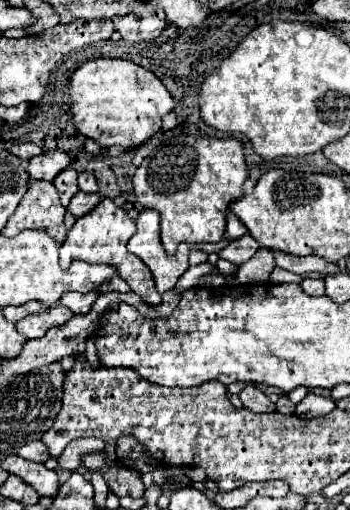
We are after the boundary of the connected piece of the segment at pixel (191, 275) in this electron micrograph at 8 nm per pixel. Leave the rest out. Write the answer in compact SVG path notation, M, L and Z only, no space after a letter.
M206 261L206 263L200 263L200 265L196 265L196 267L188 267L188 271L180 277L178 285L174 287L176 293L184 293L184 291L196 287L196 285L200 283L200 279L202 279L204 275L208 275L208 273L220 273L220 271L218 271L216 265L212 265L212 263L208 263L208 261Z

